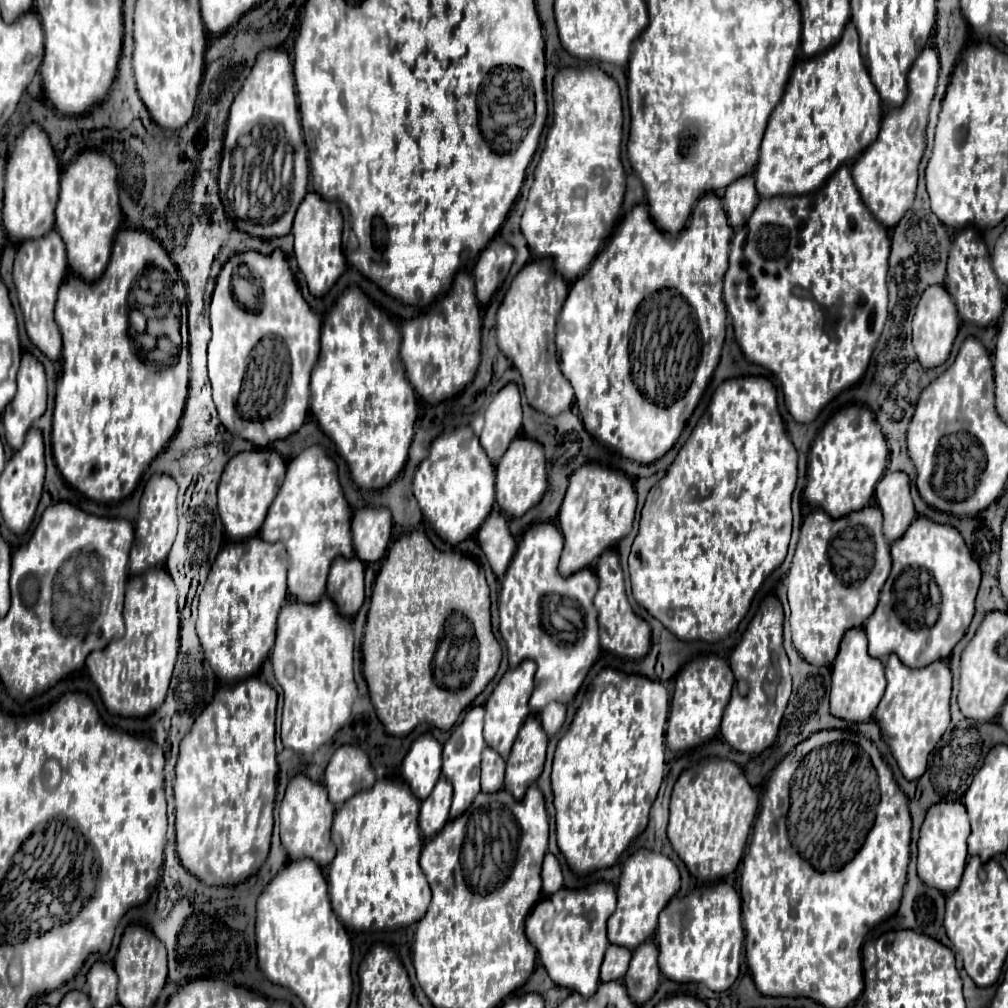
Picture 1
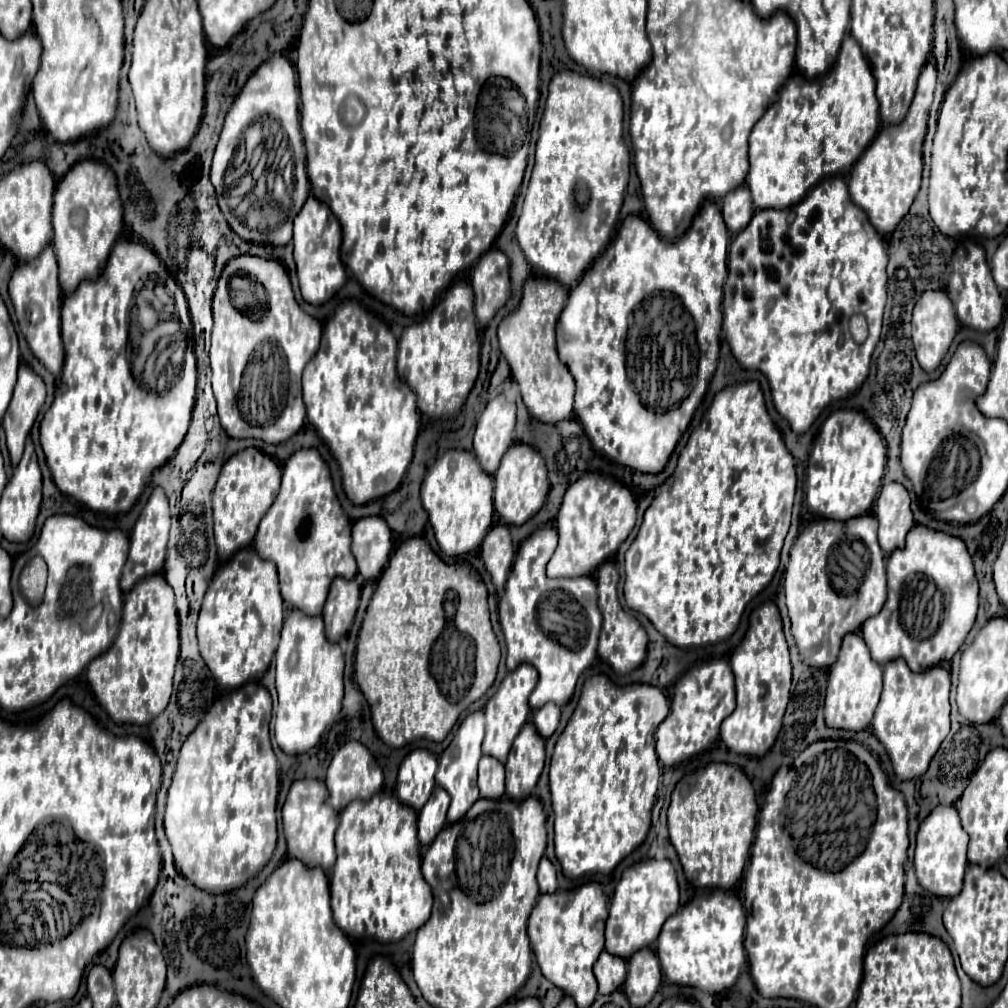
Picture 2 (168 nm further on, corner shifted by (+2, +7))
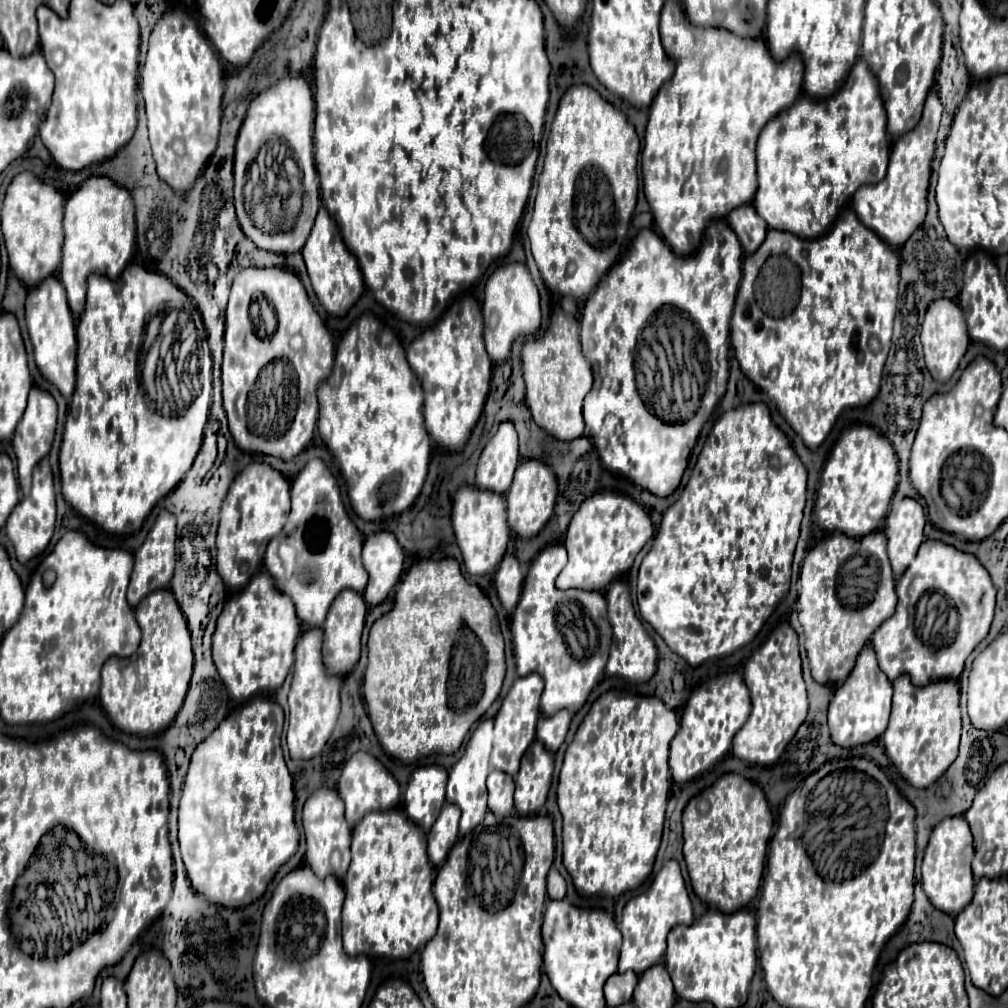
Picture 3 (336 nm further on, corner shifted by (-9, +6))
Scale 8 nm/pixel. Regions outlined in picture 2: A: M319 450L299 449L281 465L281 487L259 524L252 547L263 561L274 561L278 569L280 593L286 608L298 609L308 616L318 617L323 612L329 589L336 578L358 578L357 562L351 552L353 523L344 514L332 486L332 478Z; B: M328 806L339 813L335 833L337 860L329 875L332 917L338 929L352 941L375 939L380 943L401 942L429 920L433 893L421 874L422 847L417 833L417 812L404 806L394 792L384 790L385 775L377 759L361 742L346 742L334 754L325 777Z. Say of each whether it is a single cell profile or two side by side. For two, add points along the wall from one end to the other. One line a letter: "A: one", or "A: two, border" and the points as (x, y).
A: one
B: two, border (383, 790), (377, 792), (368, 800), (352, 800), (339, 813)

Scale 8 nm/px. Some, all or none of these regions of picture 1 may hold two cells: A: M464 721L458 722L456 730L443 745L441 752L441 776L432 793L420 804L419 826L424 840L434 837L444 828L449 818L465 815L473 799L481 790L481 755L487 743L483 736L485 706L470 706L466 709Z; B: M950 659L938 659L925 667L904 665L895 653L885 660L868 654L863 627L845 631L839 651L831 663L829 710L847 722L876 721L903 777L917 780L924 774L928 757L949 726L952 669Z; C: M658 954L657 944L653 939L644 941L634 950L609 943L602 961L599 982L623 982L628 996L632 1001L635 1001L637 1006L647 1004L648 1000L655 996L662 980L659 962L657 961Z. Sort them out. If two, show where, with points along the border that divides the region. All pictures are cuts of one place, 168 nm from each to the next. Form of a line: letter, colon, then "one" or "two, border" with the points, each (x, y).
A: two, border (441, 776), (445, 776), (452, 786), (449, 817)
B: two, border (884, 661), (884, 678), (886, 683), (883, 694), (873, 711), (873, 719)
C: two, border (633, 950), (628, 961), (627, 970), (624, 973), (623, 981)

